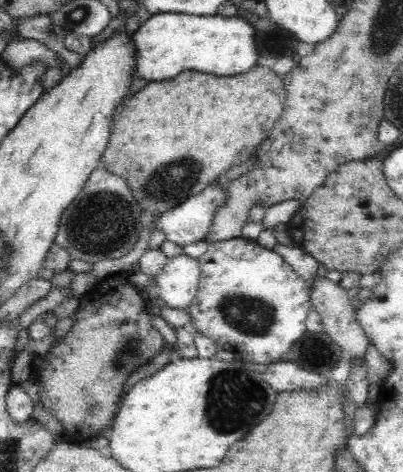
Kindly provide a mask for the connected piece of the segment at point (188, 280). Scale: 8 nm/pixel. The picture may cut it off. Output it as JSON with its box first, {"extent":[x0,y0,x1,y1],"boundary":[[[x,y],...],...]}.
{"extent":[156,254,200,309],"boundary":[[[186,254],[168,258],[156,276],[159,297],[169,308],[187,309],[197,293],[200,272],[199,260]]]}

